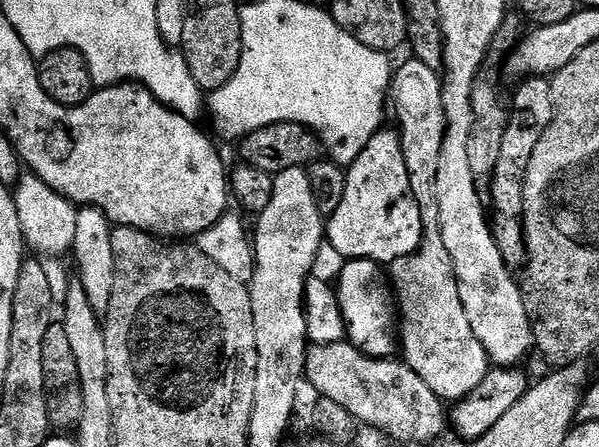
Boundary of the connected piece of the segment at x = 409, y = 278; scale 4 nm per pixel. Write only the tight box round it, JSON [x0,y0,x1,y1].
[389,58,489,400]

